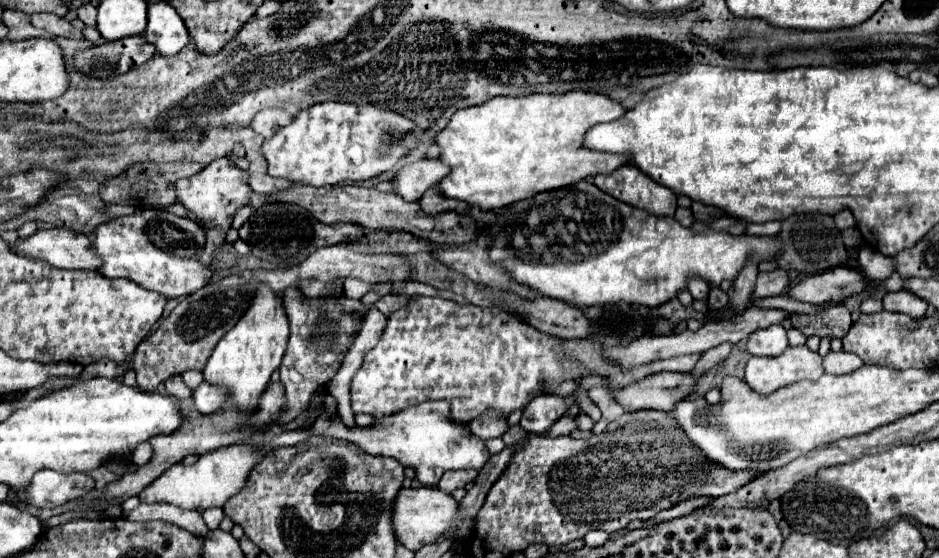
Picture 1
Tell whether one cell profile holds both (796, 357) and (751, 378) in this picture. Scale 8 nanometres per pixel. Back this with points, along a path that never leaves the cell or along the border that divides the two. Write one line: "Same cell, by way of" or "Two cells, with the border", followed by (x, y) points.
Same cell, by way of (785, 375)

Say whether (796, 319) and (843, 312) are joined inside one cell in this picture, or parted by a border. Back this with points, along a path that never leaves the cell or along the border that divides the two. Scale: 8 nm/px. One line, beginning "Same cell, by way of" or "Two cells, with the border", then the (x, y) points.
Same cell, by way of (836, 312)

